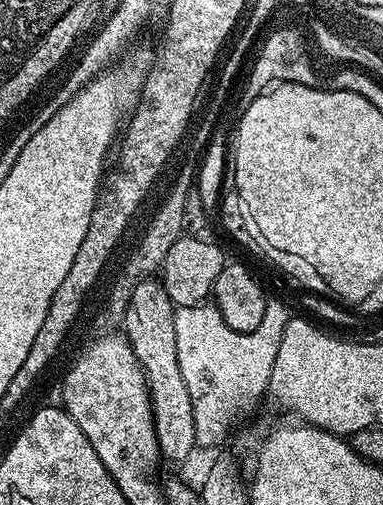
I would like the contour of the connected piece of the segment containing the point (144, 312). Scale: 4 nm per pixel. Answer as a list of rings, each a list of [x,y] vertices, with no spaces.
[[[147,280],[137,286],[128,305],[127,311],[125,312],[121,330],[127,341],[131,343],[133,352],[137,356],[137,360],[143,369],[143,375],[147,381],[147,390],[151,393],[151,411],[155,417],[155,431],[159,437],[159,451],[166,459],[169,457],[172,458],[173,461],[179,462],[182,458],[189,457],[191,449],[196,449],[197,446],[195,441],[195,425],[193,424],[193,400],[189,400],[189,388],[185,388],[185,376],[181,376],[181,364],[177,364],[177,332],[173,332],[173,316],[175,315],[175,307],[171,305],[171,301],[169,300],[169,296],[166,294],[163,285],[159,285],[158,283],[153,284],[153,282],[154,281]]]

